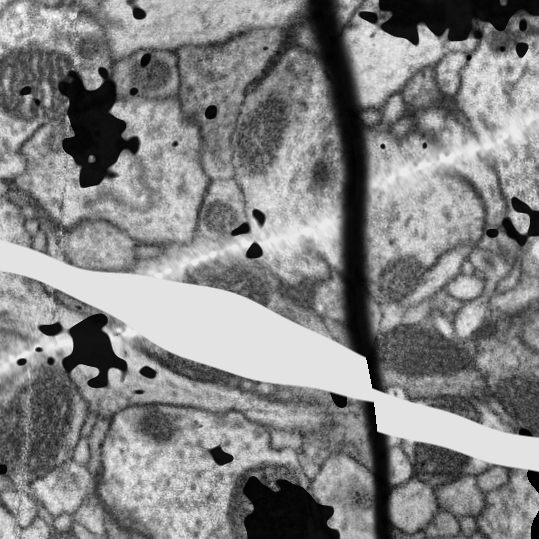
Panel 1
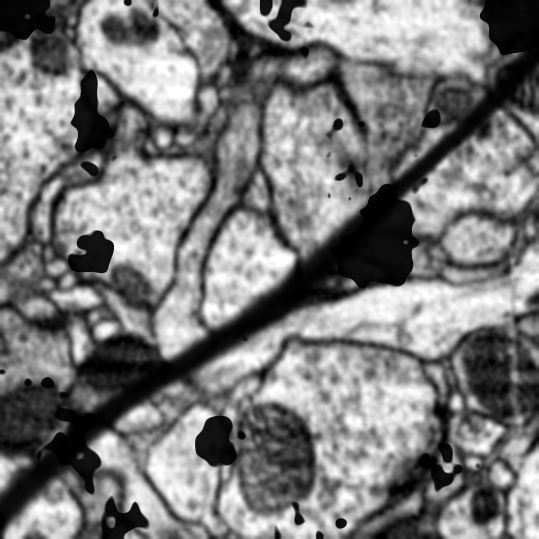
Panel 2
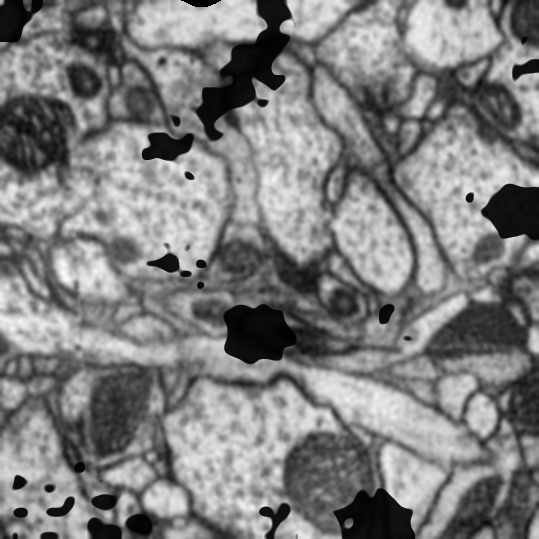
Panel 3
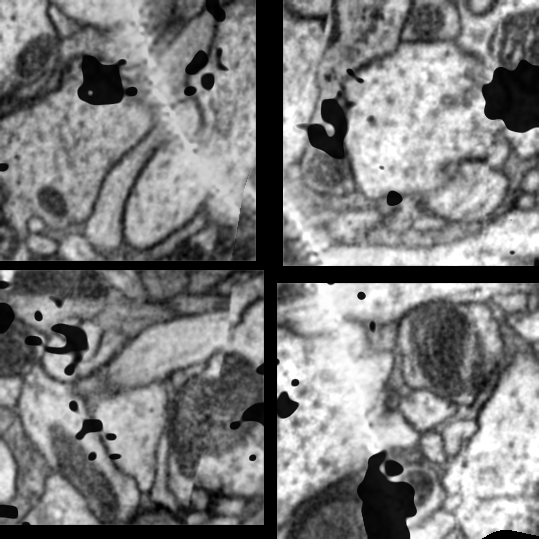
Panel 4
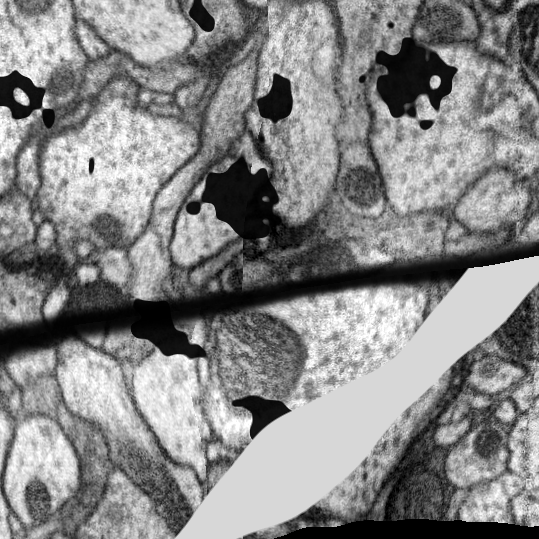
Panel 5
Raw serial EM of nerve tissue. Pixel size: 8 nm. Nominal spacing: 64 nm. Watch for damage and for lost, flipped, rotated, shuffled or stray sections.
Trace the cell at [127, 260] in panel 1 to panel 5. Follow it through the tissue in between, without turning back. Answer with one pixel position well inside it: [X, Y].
[499, 199]

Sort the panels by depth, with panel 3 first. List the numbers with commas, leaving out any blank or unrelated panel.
3, 4, 5, 2, 1

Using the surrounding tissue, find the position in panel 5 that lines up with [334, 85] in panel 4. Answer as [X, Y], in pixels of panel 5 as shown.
[348, 89]

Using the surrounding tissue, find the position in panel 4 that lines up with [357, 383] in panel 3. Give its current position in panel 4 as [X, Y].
[187, 327]

